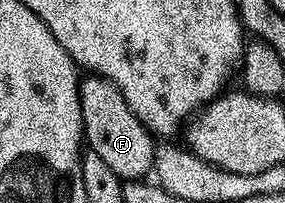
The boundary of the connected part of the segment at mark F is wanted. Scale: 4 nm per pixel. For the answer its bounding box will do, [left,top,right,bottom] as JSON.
[79,74,156,180]

